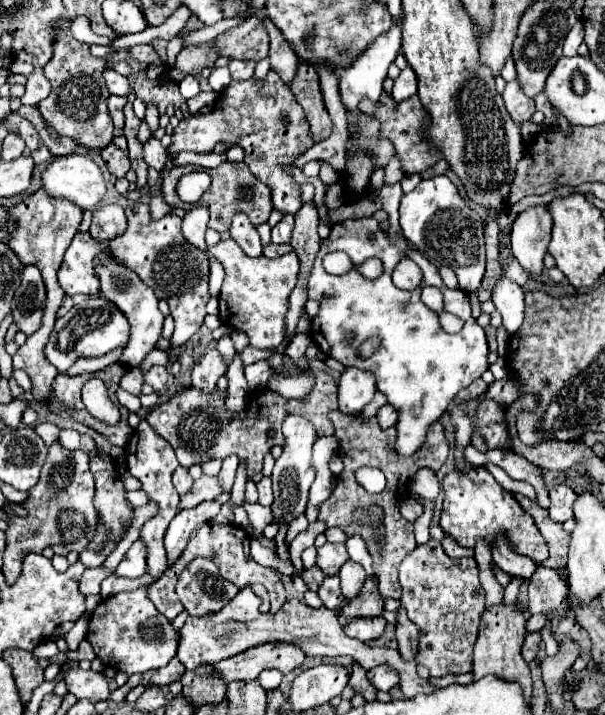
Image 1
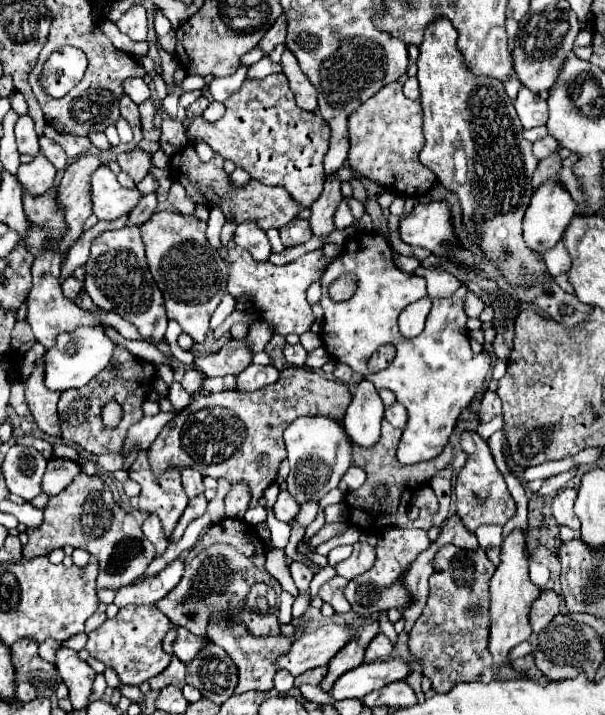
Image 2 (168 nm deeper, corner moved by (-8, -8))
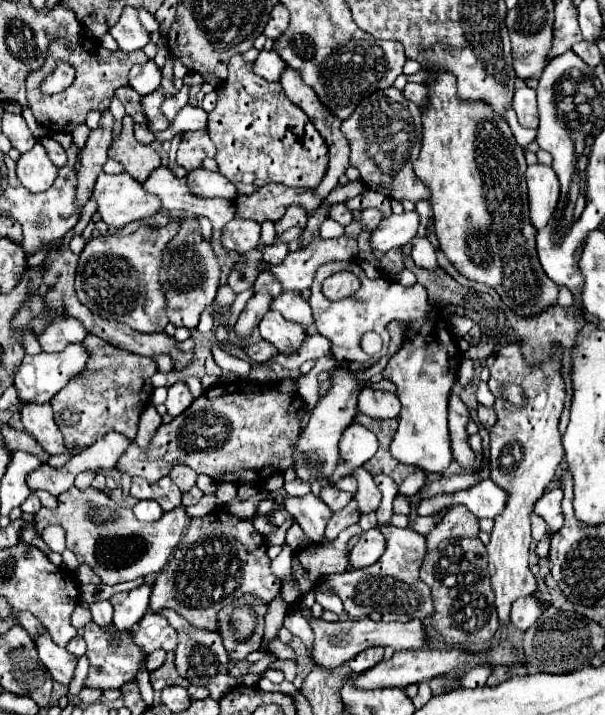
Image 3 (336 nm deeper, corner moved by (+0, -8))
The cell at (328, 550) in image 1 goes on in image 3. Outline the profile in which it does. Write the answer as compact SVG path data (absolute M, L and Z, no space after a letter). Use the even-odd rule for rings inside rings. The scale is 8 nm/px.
M372 528L364 532L358 540L358 544L350 552L350 566L352 568L366 568L374 564L384 552L384 538L378 528Z

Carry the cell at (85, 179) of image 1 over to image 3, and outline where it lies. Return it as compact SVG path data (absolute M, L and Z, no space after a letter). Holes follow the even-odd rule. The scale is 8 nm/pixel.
M100 172L92 196L98 204L98 214L112 228L122 228L140 218L146 220L160 210L158 196L148 194L142 184L126 172L116 176Z

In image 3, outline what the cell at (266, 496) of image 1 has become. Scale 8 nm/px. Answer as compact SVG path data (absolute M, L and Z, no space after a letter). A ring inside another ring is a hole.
M286 494L282 498L284 498L282 506L286 508L286 512L296 518L296 522L304 528L304 532L314 542L320 542L324 538L324 526L328 522L328 518L332 516L328 506L314 494L306 494L302 498L294 498L294 496Z

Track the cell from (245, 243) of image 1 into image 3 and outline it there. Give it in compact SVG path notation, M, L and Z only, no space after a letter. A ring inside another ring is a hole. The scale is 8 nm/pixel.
M230 220L222 228L222 246L226 250L236 250L240 254L246 254L260 244L260 224L254 220Z

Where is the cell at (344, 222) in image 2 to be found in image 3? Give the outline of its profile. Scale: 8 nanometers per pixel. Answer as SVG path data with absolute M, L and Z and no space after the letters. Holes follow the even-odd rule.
M326 218L320 226L320 238L338 238L344 234L344 226L340 226L338 222Z

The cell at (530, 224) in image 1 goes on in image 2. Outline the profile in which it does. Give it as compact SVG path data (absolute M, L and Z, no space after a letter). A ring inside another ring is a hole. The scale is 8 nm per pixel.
M546 180L534 190L524 216L524 242L536 252L552 248L574 216L576 202L570 192L554 180Z

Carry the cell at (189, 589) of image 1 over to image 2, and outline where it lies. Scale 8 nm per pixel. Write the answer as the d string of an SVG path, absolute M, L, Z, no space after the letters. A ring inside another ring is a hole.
M236 614L224 616L220 620L210 620L210 628L208 628L208 640L212 640L214 644L222 646L230 658L234 660L238 674L240 674L240 684L236 688L236 692L246 692L246 690L272 690L274 688L274 674L276 674L276 660L284 654L290 652L292 640L286 636L276 636L276 638L256 638L246 634L246 628L242 628L240 622L234 622Z

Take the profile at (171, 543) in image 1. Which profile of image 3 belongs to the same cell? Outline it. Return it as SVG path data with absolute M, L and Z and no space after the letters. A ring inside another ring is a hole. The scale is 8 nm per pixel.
M146 582L130 592L118 592L110 598L110 604L114 606L114 626L118 630L130 630L138 624L138 620L148 610L148 598L152 592L152 584Z

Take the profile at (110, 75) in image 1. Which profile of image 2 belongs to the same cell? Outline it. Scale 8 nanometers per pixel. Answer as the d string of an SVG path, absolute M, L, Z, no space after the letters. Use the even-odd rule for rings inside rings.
M130 78L124 82L124 94L128 94L134 104L142 104L146 98L150 98L150 86L144 78Z

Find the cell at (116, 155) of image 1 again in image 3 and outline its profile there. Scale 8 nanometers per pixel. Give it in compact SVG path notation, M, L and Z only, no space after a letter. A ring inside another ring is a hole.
M124 116L122 134L110 146L108 156L118 160L124 166L124 170L130 176L134 176L134 180L144 182L148 178L148 174L160 166L160 156L150 146L136 142L134 132L132 132L132 124L134 122L130 120L130 116Z

